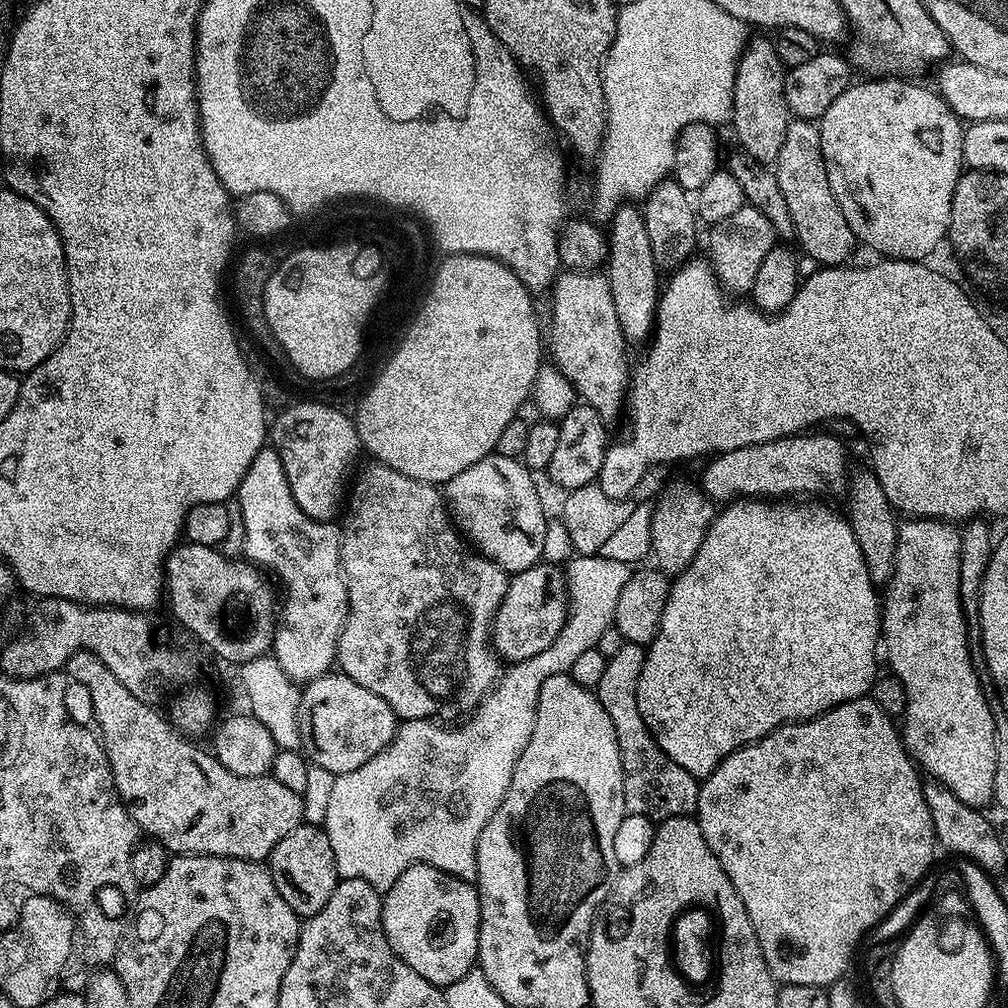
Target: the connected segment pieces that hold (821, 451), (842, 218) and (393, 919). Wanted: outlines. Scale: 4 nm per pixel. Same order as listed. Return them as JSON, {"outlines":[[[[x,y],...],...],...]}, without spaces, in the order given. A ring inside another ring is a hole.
{"outlines":[[[[824,430],[719,453],[705,463],[709,464],[704,468],[704,477],[698,481],[699,487],[713,502],[732,502],[737,498],[796,498],[799,492],[804,498],[843,497],[850,479],[848,452],[838,437],[820,431]]],[[[796,118],[789,123],[774,171],[794,222],[794,240],[800,243],[799,251],[817,260],[815,263],[820,266],[847,265],[852,251],[858,248],[858,241],[850,230],[850,222],[846,222],[846,214],[842,214],[842,206],[838,206],[838,198],[834,198],[834,190],[830,190],[830,178],[822,158],[822,138],[813,121]]],[[[415,864],[410,866],[390,886],[388,892],[383,893],[382,926],[394,954],[415,970],[422,974],[426,982],[435,984],[443,990],[448,985],[458,982],[467,972],[473,971],[478,960],[478,934],[480,933],[480,893],[469,881],[460,880],[457,876],[446,874],[429,864]]]]}

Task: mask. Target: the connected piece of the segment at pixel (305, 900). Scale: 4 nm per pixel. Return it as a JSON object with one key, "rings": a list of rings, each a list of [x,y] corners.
{"rings":[[[302,822],[297,828],[290,830],[290,834],[286,834],[286,838],[282,838],[282,842],[278,842],[278,846],[274,846],[274,850],[268,855],[266,867],[274,878],[278,894],[286,898],[286,906],[290,906],[301,918],[320,912],[338,883],[330,838],[324,833],[323,827],[314,824]]]}

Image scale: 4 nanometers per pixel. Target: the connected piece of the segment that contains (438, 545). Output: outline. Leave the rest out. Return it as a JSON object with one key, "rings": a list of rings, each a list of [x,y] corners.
{"rings":[[[372,462],[369,465],[360,477],[359,475],[355,477],[351,485],[350,495],[346,500],[346,511],[342,516],[344,524],[342,523],[340,528],[340,568],[344,572],[344,581],[348,587],[348,617],[336,647],[336,664],[339,671],[354,678],[358,686],[366,686],[370,694],[378,694],[382,702],[386,702],[396,711],[401,721],[433,718],[443,718],[448,722],[459,721],[475,713],[476,707],[484,701],[484,697],[501,679],[502,661],[492,646],[492,619],[496,616],[496,611],[499,610],[508,590],[509,573],[465,543],[461,533],[450,523],[445,497],[437,485],[427,484],[418,478],[410,478],[406,474],[398,474],[398,470],[379,462]]]}

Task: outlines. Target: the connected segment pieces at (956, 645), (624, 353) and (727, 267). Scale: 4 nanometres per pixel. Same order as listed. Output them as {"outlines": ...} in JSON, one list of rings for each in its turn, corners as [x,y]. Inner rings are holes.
{"outlines":[[[[919,518],[905,519],[899,530],[892,578],[886,585],[888,593],[882,596],[882,648],[888,651],[891,675],[906,686],[908,705],[902,717],[904,747],[913,761],[925,773],[928,771],[931,779],[946,786],[954,798],[966,806],[984,810],[988,803],[993,803],[996,790],[996,727],[988,705],[989,693],[984,693],[980,685],[968,649],[969,621],[960,601],[960,534],[951,523]]],[[[564,270],[552,281],[551,292],[551,363],[569,380],[577,397],[591,406],[603,418],[605,425],[613,426],[622,420],[626,412],[630,387],[630,341],[624,337],[622,326],[618,326],[608,277],[596,270]]],[[[745,206],[742,210],[737,210],[735,214],[730,214],[730,218],[711,225],[709,232],[712,233],[708,236],[706,256],[725,292],[751,293],[754,277],[758,275],[758,269],[762,266],[762,258],[766,258],[766,254],[770,254],[770,250],[778,244],[774,226],[770,226],[766,214],[762,214],[762,210],[757,208]]]]}

